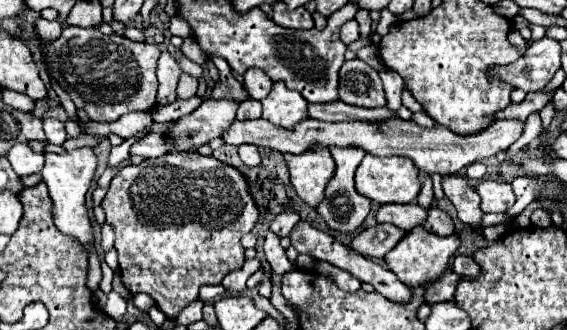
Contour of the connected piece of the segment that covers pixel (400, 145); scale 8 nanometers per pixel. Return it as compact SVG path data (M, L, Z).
M264 118L258 120L236 120L222 136L226 144L254 144L278 150L282 154L302 154L306 150L312 150L314 146L324 148L362 148L368 154L374 156L406 156L414 160L414 164L426 172L426 174L458 174L462 168L466 168L472 162L478 162L482 158L496 156L500 150L508 150L522 134L524 122L518 120L496 120L486 132L474 134L474 136L460 136L452 130L436 124L434 128L422 128L414 120L402 120L402 118L390 118L384 122L362 122L362 120L350 120L350 122L320 122L314 118L304 118L300 124L296 124L292 130L278 128L270 124Z

